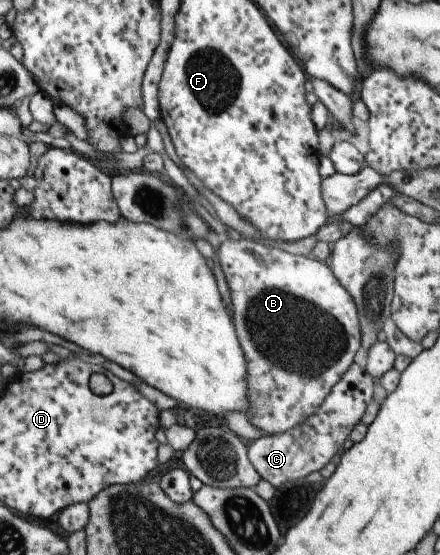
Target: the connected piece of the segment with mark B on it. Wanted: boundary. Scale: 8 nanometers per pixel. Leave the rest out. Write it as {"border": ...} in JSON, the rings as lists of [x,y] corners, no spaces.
{"border":[[[247,237],[238,240],[227,239],[220,243],[218,248],[218,263],[223,278],[227,284],[230,294],[231,310],[233,310],[233,324],[235,324],[235,336],[239,340],[239,346],[247,360],[246,374],[246,396],[249,397],[250,407],[244,414],[246,419],[263,435],[278,435],[286,430],[298,427],[316,413],[320,404],[325,400],[331,387],[340,379],[340,376],[353,363],[353,356],[357,354],[360,345],[360,326],[358,325],[355,303],[347,291],[335,280],[331,269],[314,259],[312,255],[294,255],[281,249],[267,247]]]}

